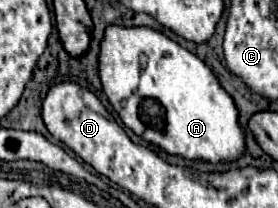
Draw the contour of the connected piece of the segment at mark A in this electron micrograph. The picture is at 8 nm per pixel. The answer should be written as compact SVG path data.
M106 26L104 38L100 42L98 72L104 94L112 108L118 112L122 122L138 136L142 134L146 142L160 146L168 154L176 154L188 160L224 162L242 154L244 134L238 126L238 110L234 100L226 94L212 70L196 54L182 48L162 32L156 32L148 26Z

